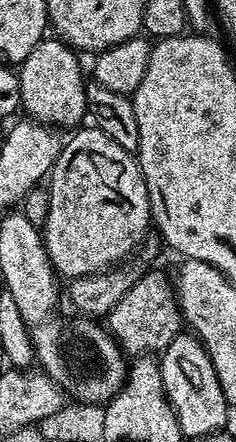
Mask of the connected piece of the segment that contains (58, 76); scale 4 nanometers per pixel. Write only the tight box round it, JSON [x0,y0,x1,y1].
[19,39,88,130]

